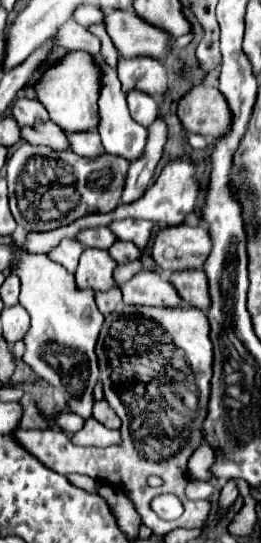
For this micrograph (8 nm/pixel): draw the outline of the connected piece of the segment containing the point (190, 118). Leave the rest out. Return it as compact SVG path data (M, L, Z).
M193 85L177 103L177 117L181 125L199 135L221 137L227 133L231 113L225 97L215 87Z

